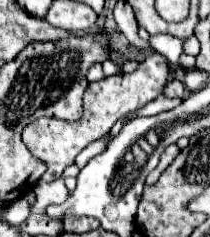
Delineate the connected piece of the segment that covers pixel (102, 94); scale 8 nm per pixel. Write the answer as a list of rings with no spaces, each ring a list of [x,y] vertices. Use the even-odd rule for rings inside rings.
[[[151,53],[133,73],[121,73],[113,77],[105,77],[97,83],[89,83],[85,91],[85,113],[79,121],[61,121],[61,119],[49,119],[41,117],[35,123],[29,123],[23,129],[23,143],[27,149],[41,159],[47,165],[47,171],[43,173],[43,181],[51,183],[63,175],[63,171],[75,163],[75,157],[79,151],[83,151],[89,143],[101,139],[109,129],[115,125],[117,119],[123,115],[137,111],[145,107],[151,99],[163,93],[165,79],[167,79],[167,57]]]

